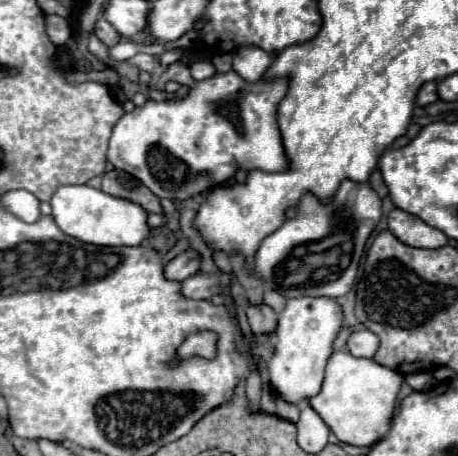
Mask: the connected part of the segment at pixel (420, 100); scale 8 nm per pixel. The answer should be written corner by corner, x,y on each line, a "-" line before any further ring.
426,82
426,84
420,88
418,96
416,96
416,104
418,104
418,106
428,106
428,104
432,104
432,102
436,102
436,100
438,100
436,82

